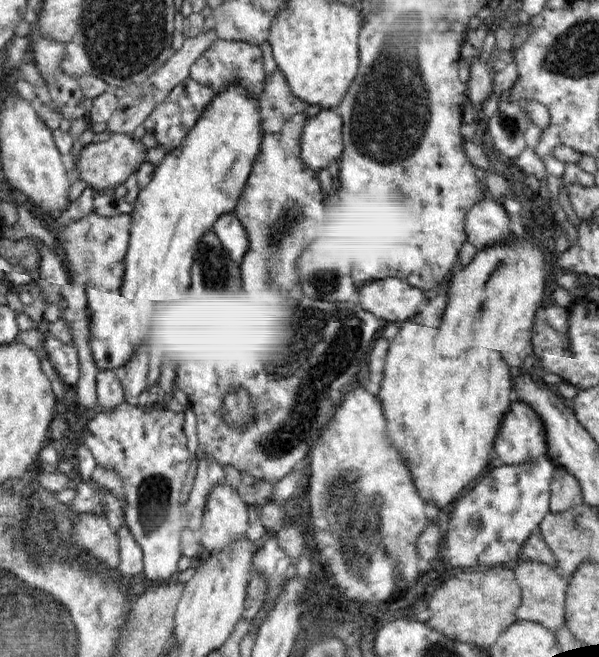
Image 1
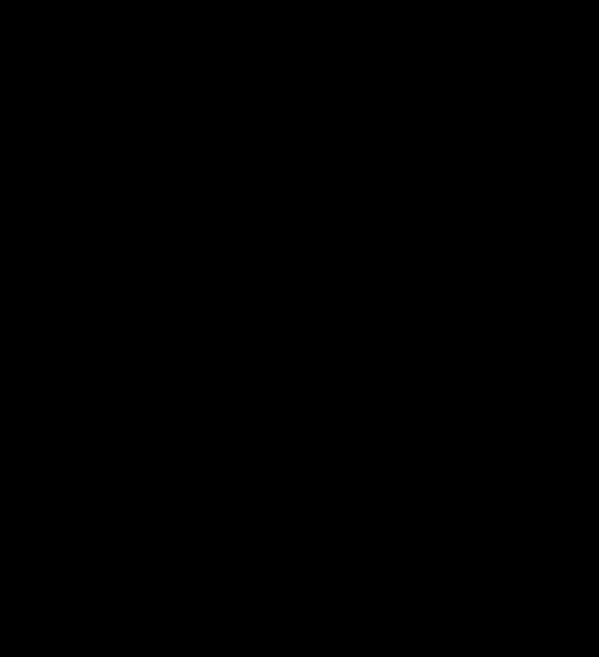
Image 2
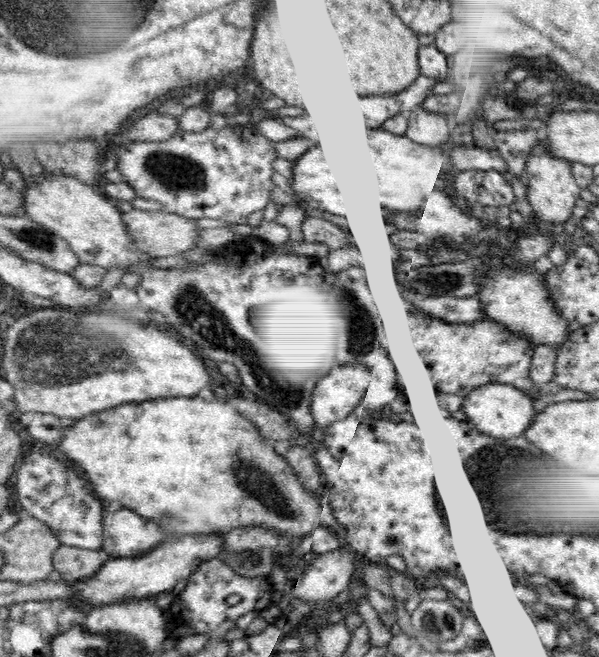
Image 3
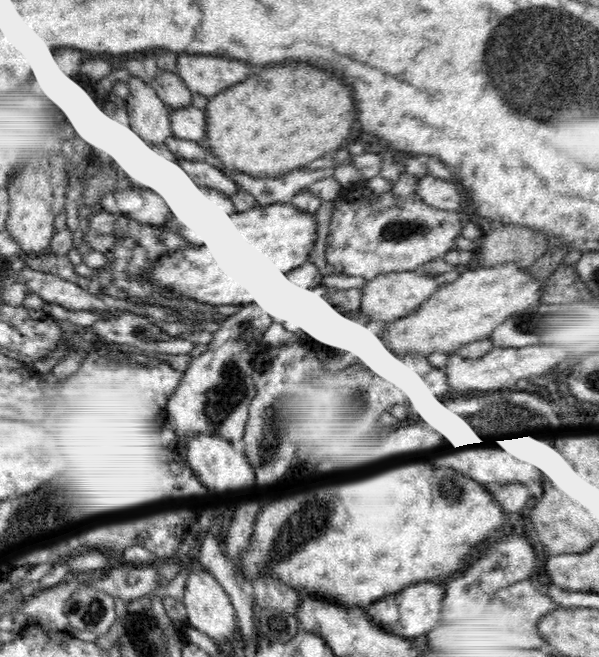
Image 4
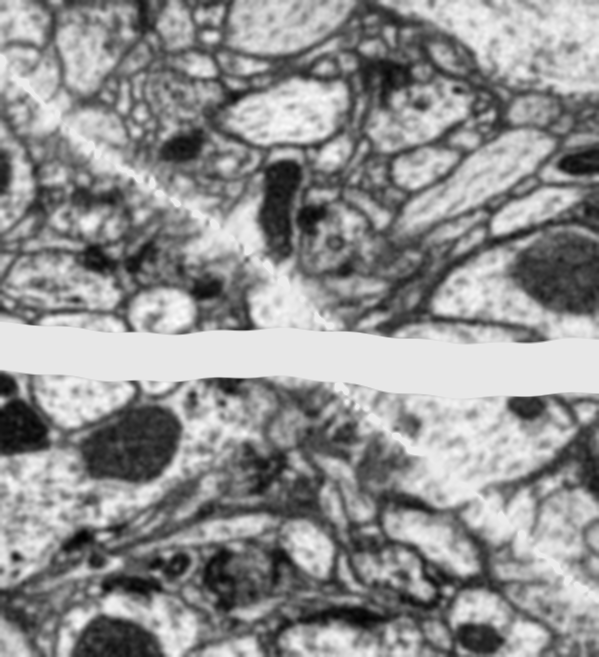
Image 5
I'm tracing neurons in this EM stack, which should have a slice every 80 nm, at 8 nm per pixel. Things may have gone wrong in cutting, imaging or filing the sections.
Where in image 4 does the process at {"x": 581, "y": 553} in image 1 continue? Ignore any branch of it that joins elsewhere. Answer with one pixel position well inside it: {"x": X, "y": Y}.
{"x": 515, "y": 611}

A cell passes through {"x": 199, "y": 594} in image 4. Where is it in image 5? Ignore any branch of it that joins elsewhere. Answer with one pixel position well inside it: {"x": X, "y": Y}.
{"x": 313, "y": 551}

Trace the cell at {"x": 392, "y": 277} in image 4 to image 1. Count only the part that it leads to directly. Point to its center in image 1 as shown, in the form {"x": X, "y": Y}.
{"x": 226, "y": 519}

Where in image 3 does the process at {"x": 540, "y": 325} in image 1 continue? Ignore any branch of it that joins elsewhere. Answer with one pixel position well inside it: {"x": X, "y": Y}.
{"x": 252, "y": 537}

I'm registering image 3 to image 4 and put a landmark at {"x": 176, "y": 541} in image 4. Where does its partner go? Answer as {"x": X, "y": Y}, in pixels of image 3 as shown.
{"x": 358, "y": 539}

